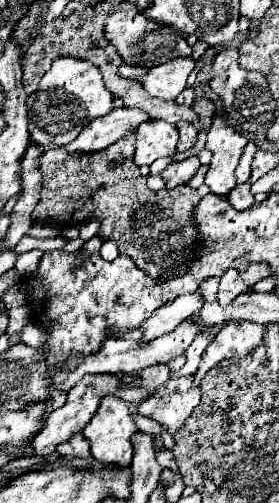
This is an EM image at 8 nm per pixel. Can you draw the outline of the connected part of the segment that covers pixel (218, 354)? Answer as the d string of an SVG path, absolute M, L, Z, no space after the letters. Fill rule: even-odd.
M229 322L225 324L217 338L209 344L209 348L203 354L201 366L194 374L193 384L199 385L205 374L217 366L225 358L239 358L251 348L259 346L259 340L263 340L263 326L255 322Z

